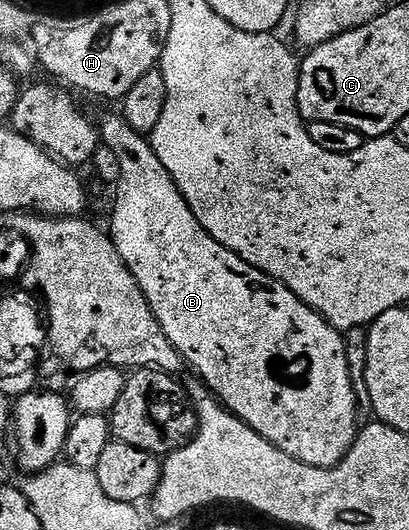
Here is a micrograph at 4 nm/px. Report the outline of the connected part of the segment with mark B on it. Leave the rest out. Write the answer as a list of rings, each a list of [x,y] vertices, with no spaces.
[[[123,115],[104,116],[98,120],[98,131],[103,147],[114,150],[118,157],[118,167],[122,170],[120,181],[114,185],[116,192],[116,205],[112,208],[112,228],[110,235],[122,262],[134,274],[154,318],[162,326],[166,338],[179,350],[181,357],[197,372],[199,379],[206,385],[209,393],[215,396],[229,412],[232,412],[243,424],[249,424],[266,442],[273,444],[278,450],[290,454],[298,462],[309,464],[315,468],[335,468],[344,455],[352,449],[358,435],[358,423],[356,424],[356,388],[352,385],[352,368],[348,365],[348,348],[344,345],[345,337],[340,329],[330,326],[313,308],[307,308],[303,302],[282,282],[278,282],[272,276],[268,276],[262,270],[250,266],[238,254],[226,250],[210,234],[206,234],[204,227],[194,218],[186,198],[178,190],[174,178],[158,162],[158,154],[154,154],[151,143],[141,133],[136,132],[124,120]]]

